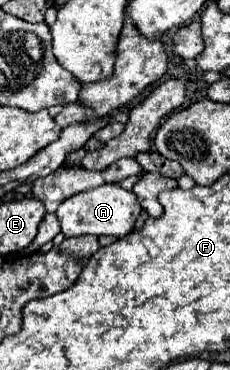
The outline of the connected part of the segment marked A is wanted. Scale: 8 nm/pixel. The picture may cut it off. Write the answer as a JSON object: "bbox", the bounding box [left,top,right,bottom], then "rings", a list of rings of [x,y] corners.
{"bbox":[56,183,142,237],"rings":[[[106,183],[102,187],[82,191],[78,195],[68,197],[56,211],[60,219],[60,227],[64,237],[80,237],[80,235],[114,235],[124,237],[134,229],[134,223],[140,215],[142,207],[132,191],[126,191],[118,183]]]}

